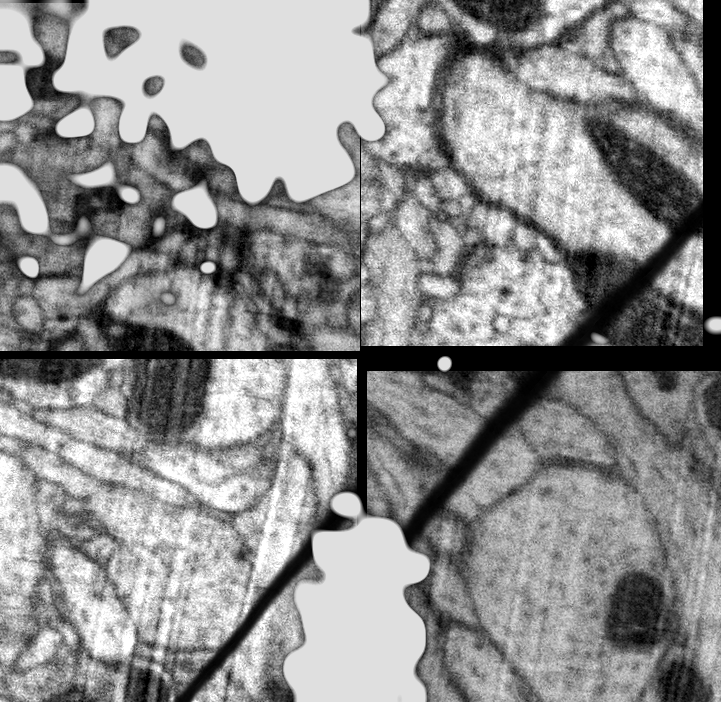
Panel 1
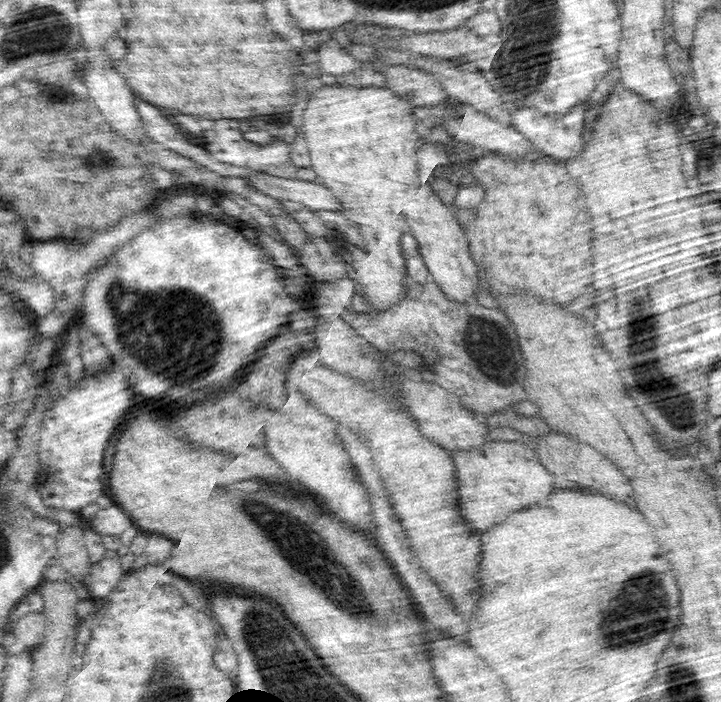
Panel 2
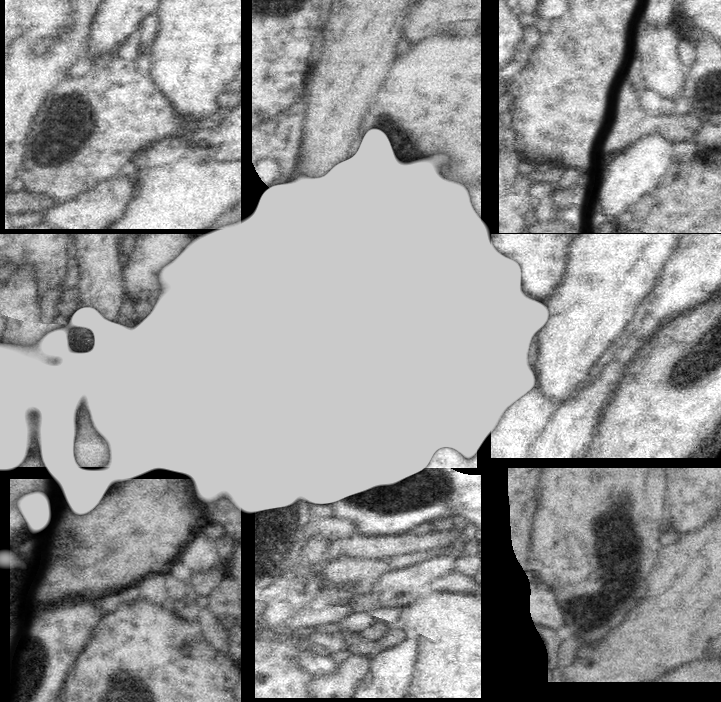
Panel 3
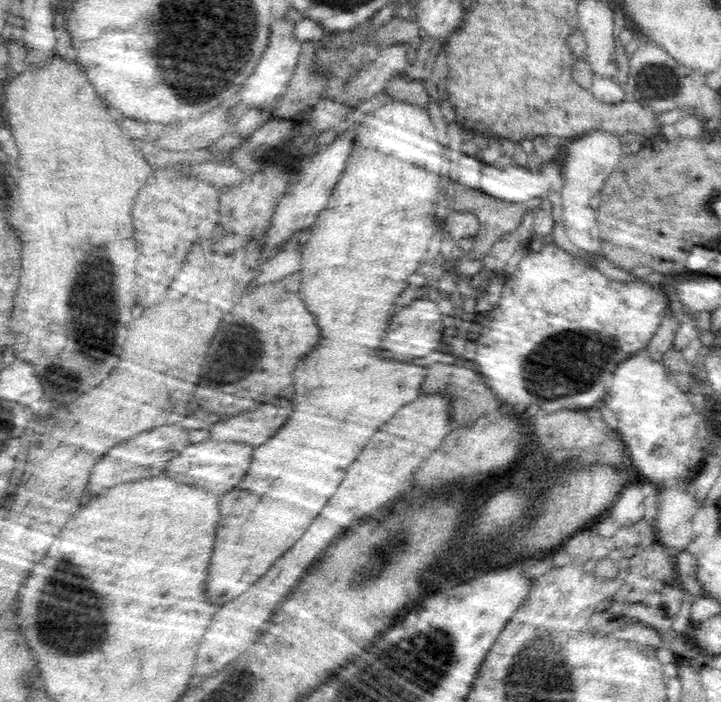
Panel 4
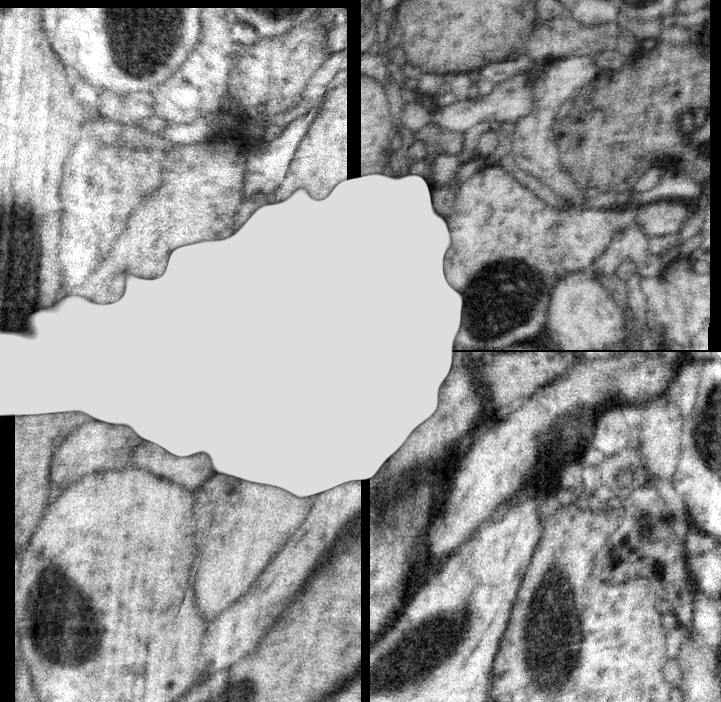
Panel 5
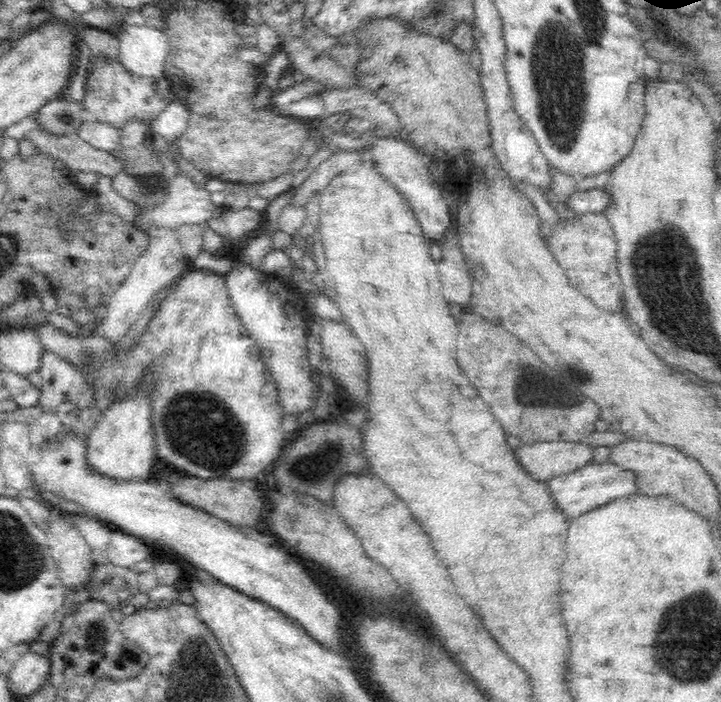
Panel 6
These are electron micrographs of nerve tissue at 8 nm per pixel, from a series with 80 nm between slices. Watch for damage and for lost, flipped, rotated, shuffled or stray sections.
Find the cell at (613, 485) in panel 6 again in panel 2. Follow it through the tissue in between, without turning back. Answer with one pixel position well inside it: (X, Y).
(490, 481)

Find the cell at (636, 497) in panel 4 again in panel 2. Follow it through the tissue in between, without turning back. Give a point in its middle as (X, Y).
(110, 522)

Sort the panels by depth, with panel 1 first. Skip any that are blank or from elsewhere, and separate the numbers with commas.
1, 2, 3, 4, 5, 6

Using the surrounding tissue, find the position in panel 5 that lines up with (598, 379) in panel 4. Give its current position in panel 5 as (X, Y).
(539, 306)

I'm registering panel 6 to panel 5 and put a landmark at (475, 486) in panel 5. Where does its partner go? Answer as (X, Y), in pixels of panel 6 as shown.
(272, 573)

